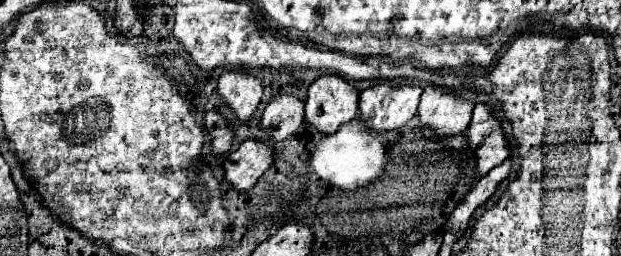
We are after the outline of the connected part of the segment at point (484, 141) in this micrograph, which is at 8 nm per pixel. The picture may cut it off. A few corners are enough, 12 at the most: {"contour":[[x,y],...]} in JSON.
{"contour":[[477,103],[467,141],[477,175],[509,157],[501,121]]}

